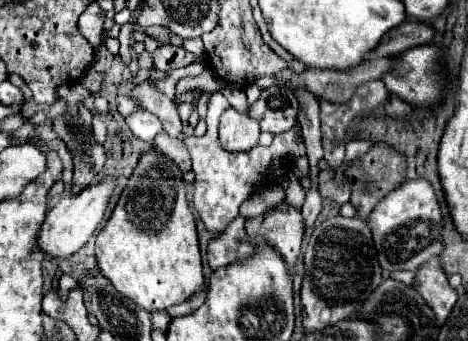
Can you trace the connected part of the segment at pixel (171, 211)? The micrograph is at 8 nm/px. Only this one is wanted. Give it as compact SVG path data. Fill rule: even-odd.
M157 149L141 157L95 247L97 265L113 287L149 313L165 311L203 291L201 251L183 175Z

